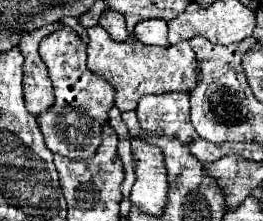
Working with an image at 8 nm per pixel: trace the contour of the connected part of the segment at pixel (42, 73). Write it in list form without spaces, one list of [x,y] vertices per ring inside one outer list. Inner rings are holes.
[[[59,22],[47,24],[39,30],[23,34],[23,38],[19,42],[19,48],[25,56],[25,62],[23,62],[25,108],[33,116],[41,114],[43,110],[47,110],[53,104],[53,86],[51,86],[51,80],[49,80],[49,74],[47,74],[47,66],[43,64],[37,48],[39,48],[39,42],[43,40],[43,36],[51,34],[57,28],[63,28],[63,26]]]

